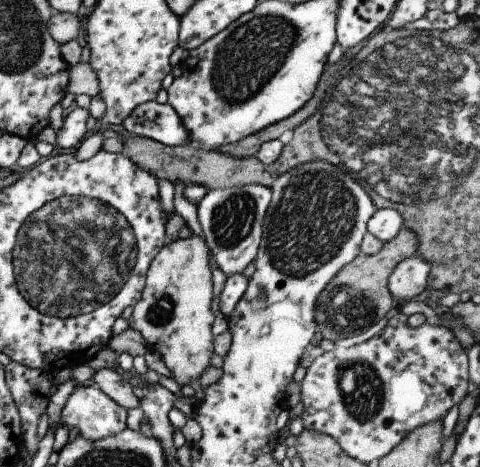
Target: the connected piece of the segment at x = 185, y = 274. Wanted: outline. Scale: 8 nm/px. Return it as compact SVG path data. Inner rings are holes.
M192 231L188 238L170 240L150 263L142 296L133 306L133 313L128 320L130 327L140 331L147 346L155 349L161 356L162 362L168 367L169 377L181 386L181 390L192 380L199 380L211 366L210 360L215 354L215 337L212 333L215 318L212 311L212 270L209 269L208 255L209 248L206 241Z

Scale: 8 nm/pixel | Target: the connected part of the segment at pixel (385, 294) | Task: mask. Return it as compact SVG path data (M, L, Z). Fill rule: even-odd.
M404 226L392 240L384 243L380 252L373 255L360 252L350 264L342 267L322 290L316 303L314 316L323 338L336 341L358 336L358 340L367 341L378 336L384 327L386 314L392 308L393 296L387 287L389 276L403 260L418 254L418 250L418 235Z

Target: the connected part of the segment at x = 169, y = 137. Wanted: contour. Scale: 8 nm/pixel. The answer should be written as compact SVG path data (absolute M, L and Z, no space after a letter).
M156 99L137 106L122 126L136 137L148 137L173 147L184 146L191 141L183 120L170 103L158 103Z

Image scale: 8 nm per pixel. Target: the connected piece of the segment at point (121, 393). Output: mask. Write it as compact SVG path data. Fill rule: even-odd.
M107 368L100 369L94 373L93 381L102 392L106 393L106 396L125 409L139 406L139 399L134 395L130 383L116 371Z

